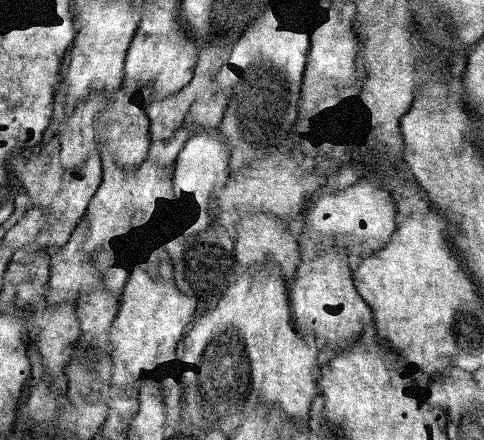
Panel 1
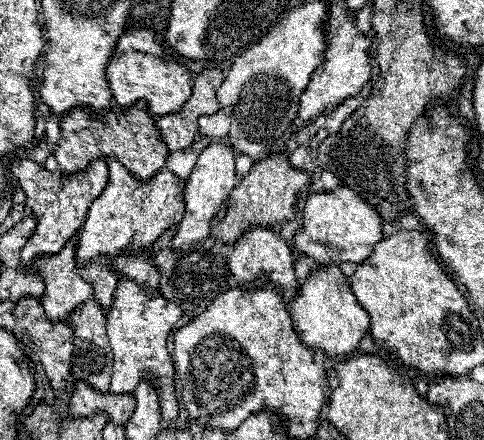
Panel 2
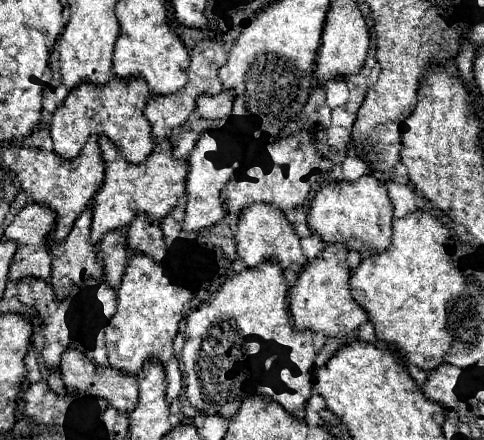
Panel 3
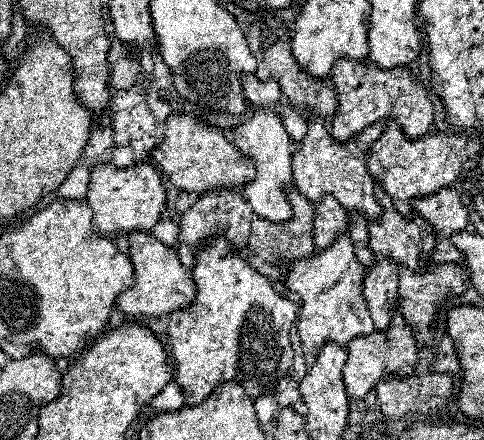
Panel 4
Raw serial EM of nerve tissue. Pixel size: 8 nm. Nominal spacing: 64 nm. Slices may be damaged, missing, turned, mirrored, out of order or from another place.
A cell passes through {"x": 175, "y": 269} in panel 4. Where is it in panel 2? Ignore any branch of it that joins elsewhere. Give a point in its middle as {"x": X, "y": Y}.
{"x": 328, "y": 314}

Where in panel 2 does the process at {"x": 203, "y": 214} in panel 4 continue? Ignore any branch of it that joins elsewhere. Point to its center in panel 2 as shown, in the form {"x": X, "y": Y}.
{"x": 262, "y": 255}

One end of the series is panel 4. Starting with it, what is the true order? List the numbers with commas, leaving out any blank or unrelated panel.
4, 3, 1, 2

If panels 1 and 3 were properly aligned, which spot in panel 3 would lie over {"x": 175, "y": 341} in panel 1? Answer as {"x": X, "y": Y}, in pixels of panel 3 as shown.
{"x": 170, "y": 336}

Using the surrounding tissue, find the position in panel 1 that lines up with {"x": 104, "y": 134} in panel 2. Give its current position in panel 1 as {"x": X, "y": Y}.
{"x": 102, "y": 132}

